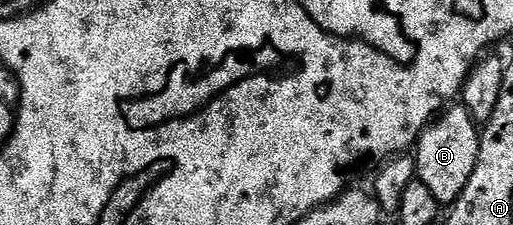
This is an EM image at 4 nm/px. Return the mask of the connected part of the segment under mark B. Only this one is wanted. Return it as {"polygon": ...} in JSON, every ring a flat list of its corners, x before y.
{"polygon":[[459,103,452,104,446,112,436,116,419,134,413,153,417,179,433,191,433,199,437,199,440,206,454,205,461,191,465,191,465,183,469,183,469,175,473,175,473,167,477,167,480,136,480,126]]}

